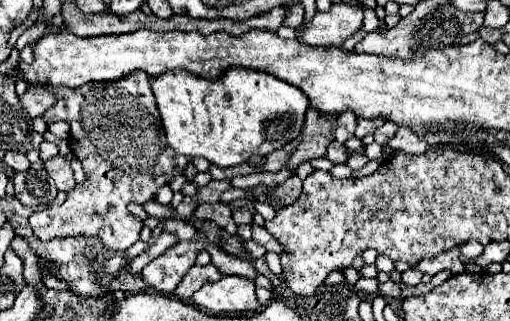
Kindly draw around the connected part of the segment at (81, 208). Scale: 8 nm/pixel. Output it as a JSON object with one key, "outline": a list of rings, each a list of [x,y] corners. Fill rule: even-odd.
{"outline":[[[132,70],[128,76],[114,82],[90,82],[82,88],[56,88],[56,106],[44,112],[44,120],[49,125],[53,120],[64,120],[70,124],[70,150],[82,162],[88,180],[78,184],[72,192],[68,192],[64,204],[52,206],[48,210],[34,212],[30,216],[30,228],[40,240],[64,238],[64,236],[100,236],[110,250],[128,250],[134,242],[138,242],[142,220],[128,212],[128,202],[144,204],[156,196],[156,190],[172,180],[174,174],[182,172],[188,160],[176,154],[168,142],[160,122],[160,114],[154,102],[154,94],[150,90],[148,74],[144,70]]]}

